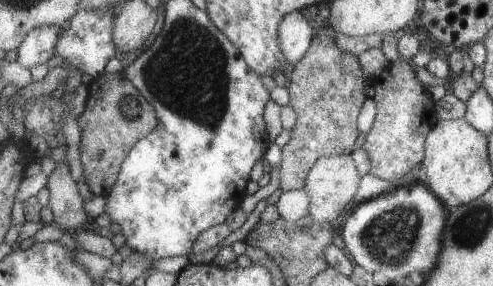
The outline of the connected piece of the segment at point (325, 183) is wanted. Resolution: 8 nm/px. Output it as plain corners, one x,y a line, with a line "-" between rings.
350,154
343,156
323,157
310,170
303,189
311,199
310,215
316,218
317,222
330,222
336,224
346,216
349,204
354,200
360,190
362,175
358,172
358,166

